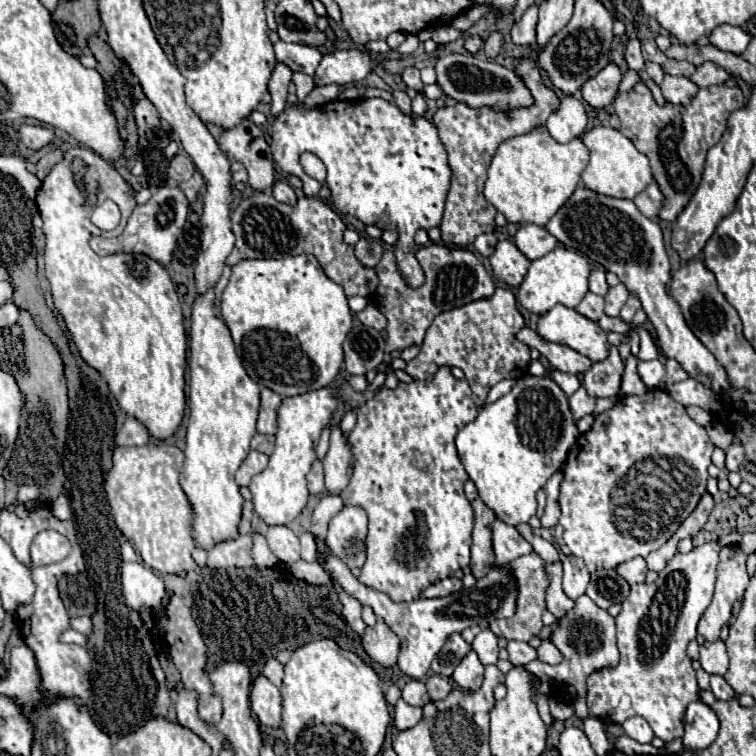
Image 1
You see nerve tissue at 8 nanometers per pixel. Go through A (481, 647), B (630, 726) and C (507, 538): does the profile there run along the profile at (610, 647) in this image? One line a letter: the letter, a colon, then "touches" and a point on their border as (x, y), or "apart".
A: apart
B: apart
C: apart

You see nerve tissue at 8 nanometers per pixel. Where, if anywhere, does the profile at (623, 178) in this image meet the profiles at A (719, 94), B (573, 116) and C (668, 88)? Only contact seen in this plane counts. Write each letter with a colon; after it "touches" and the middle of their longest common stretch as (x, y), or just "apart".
A: touches (640, 152)
B: touches (584, 132)
C: apart

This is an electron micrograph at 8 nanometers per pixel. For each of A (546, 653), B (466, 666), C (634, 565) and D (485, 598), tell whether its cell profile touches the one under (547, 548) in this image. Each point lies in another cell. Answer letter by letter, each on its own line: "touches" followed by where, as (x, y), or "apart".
A: apart
B: apart
C: apart
D: apart

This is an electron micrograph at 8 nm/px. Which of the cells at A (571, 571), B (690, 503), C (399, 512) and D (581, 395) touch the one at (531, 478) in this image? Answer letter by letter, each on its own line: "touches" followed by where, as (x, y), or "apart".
A: apart
B: touches (571, 449)
C: touches (456, 447)
D: touches (570, 408)

